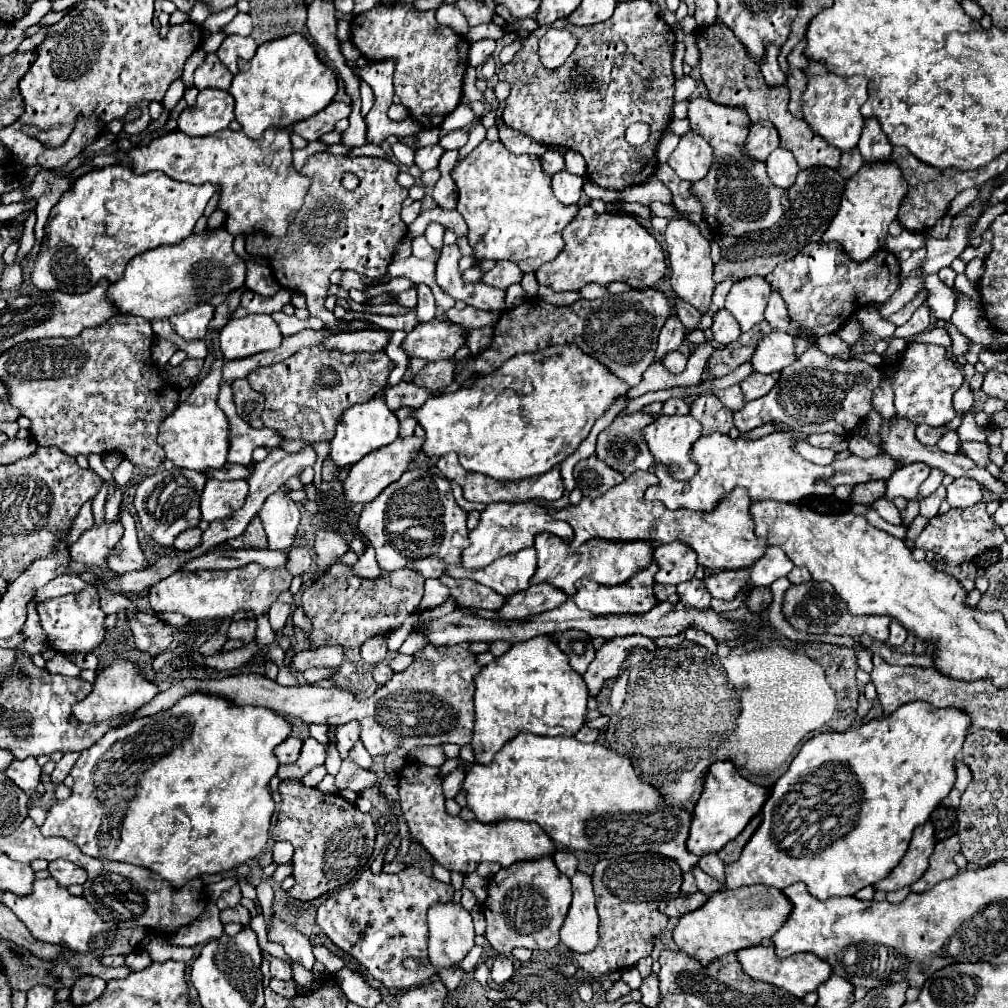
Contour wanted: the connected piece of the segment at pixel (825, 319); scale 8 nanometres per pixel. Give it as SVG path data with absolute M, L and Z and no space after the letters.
M809 243L793 259L777 265L765 277L773 289L781 291L789 307L789 319L811 335L835 333L853 313L871 303L882 304L891 299L899 287L899 261L893 253L881 251L861 265L849 261L833 243Z

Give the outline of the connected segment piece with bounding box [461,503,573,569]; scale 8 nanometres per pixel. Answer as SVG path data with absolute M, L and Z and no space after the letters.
M493 503L493 505L487 505L487 509L481 513L479 525L469 533L471 545L467 549L463 549L461 565L465 569L483 569L485 565L493 563L499 557L505 557L509 553L517 553L523 547L531 547L535 535L541 531L555 533L563 539L573 535L569 523L555 521L553 517L547 515L547 509L537 507L533 503L513 503L513 505Z

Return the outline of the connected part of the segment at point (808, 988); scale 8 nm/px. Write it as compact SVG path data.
M759 945L759 947L749 947L749 949L741 949L737 953L737 959L741 963L741 969L745 975L749 975L755 981L763 981L763 983L771 983L775 987L781 987L789 993L793 993L795 997L803 997L805 993L816 991L819 985L831 975L829 965L825 965L825 961L821 961L817 955L813 953L795 953L793 957L781 959L775 955L773 945Z

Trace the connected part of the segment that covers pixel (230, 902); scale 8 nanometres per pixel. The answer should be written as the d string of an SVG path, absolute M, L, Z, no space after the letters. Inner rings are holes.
M239 885L231 887L229 891L225 891L219 899L217 899L217 907L223 911L223 909L229 909L229 907L235 907L241 899L241 891L239 891Z

